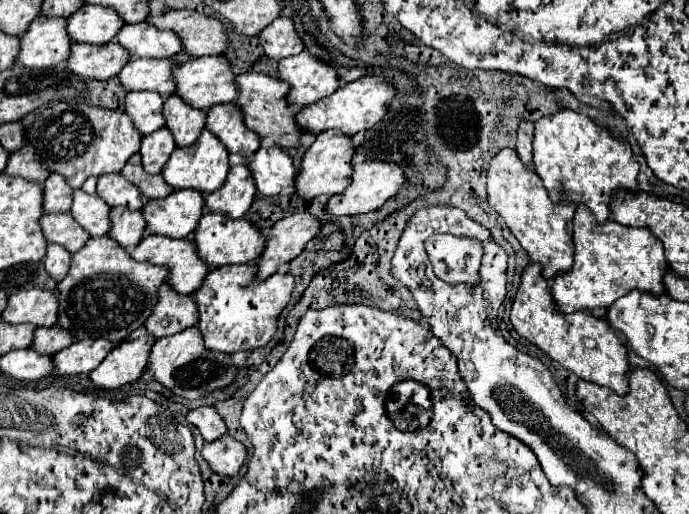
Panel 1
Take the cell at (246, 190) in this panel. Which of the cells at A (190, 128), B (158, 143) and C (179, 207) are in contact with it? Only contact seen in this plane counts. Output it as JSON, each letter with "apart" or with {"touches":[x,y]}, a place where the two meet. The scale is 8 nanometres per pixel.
{"A":"apart","B":"apart","C":{"touches":[202,203]}}

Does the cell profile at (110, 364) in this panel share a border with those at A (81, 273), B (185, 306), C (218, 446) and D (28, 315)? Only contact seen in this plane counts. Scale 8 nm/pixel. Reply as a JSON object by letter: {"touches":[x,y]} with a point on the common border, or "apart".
{"A":{"touches":[129,336]},"B":{"touches":[149,333]},"C":"apart","D":"apart"}

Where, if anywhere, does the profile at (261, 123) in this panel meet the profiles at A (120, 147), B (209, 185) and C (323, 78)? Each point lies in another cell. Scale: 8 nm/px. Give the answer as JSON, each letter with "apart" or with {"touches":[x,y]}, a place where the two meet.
{"A":"apart","B":"apart","C":{"touches":[286,92]}}

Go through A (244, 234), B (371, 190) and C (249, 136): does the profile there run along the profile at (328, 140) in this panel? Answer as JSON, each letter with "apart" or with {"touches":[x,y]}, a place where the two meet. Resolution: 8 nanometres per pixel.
{"A":"apart","B":{"touches":[347,187]},"C":"apart"}

